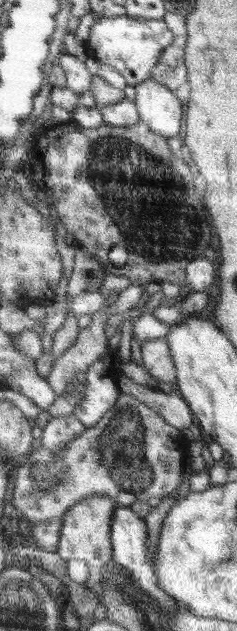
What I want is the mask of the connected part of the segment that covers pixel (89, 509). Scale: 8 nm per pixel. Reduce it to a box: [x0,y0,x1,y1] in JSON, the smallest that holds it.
[56,494,120,589]

